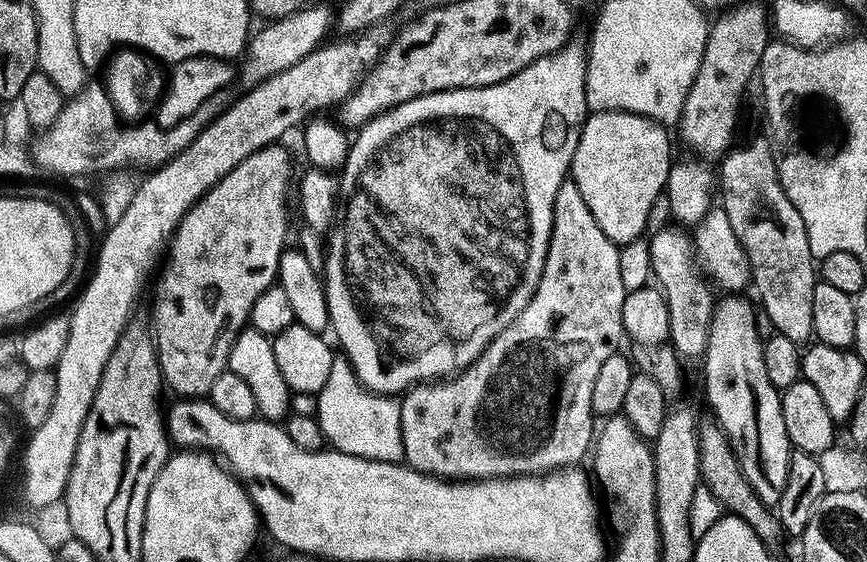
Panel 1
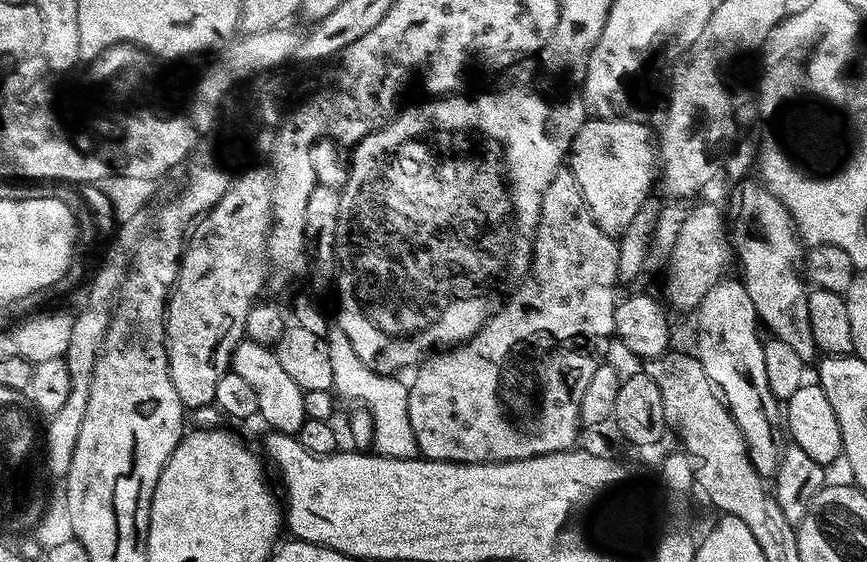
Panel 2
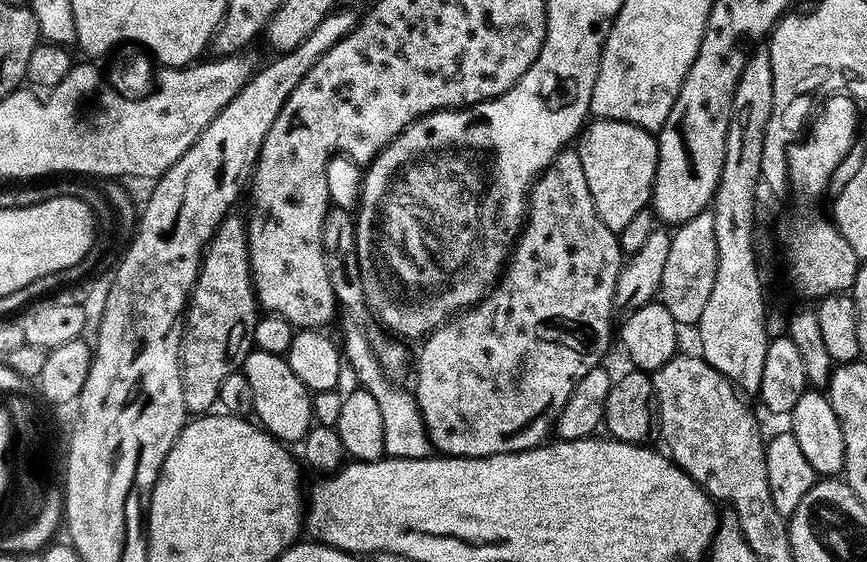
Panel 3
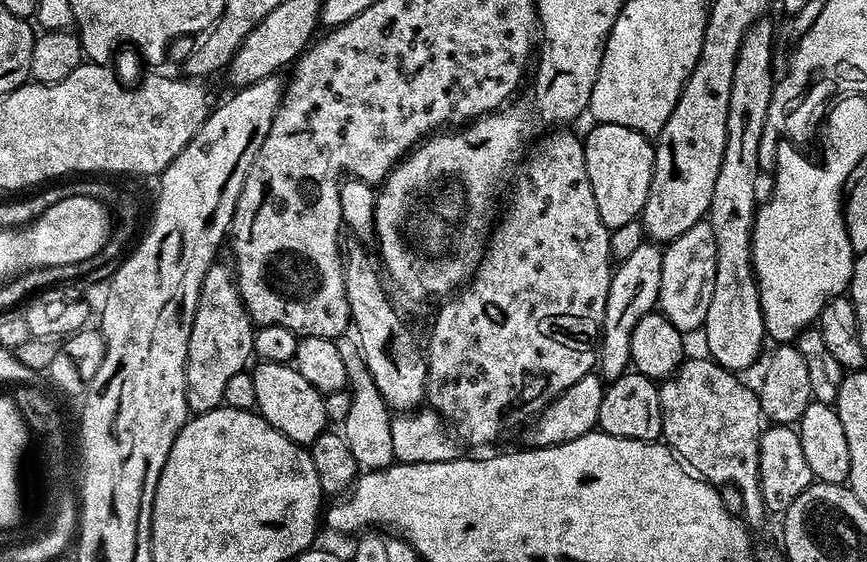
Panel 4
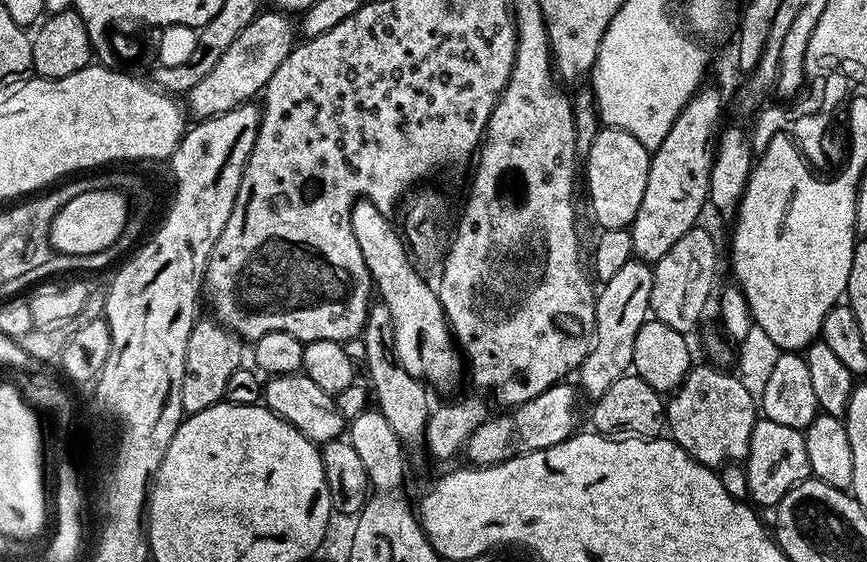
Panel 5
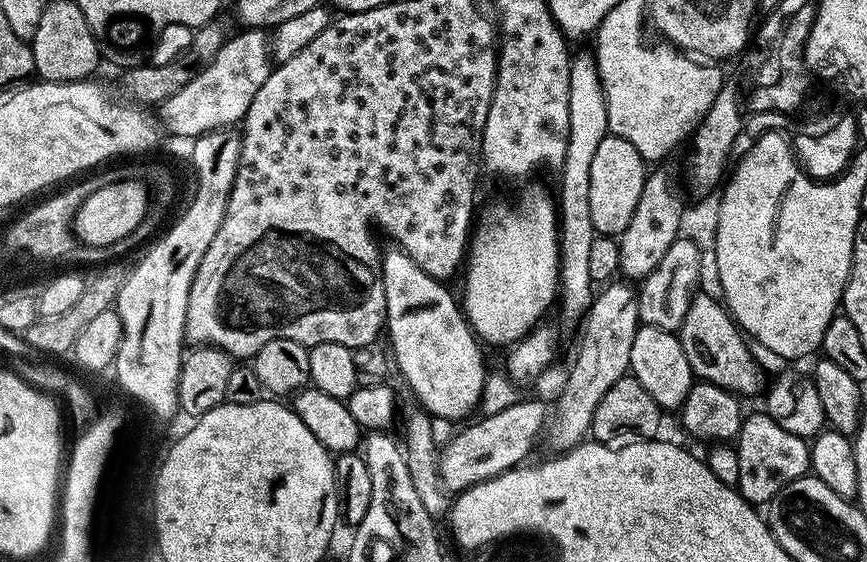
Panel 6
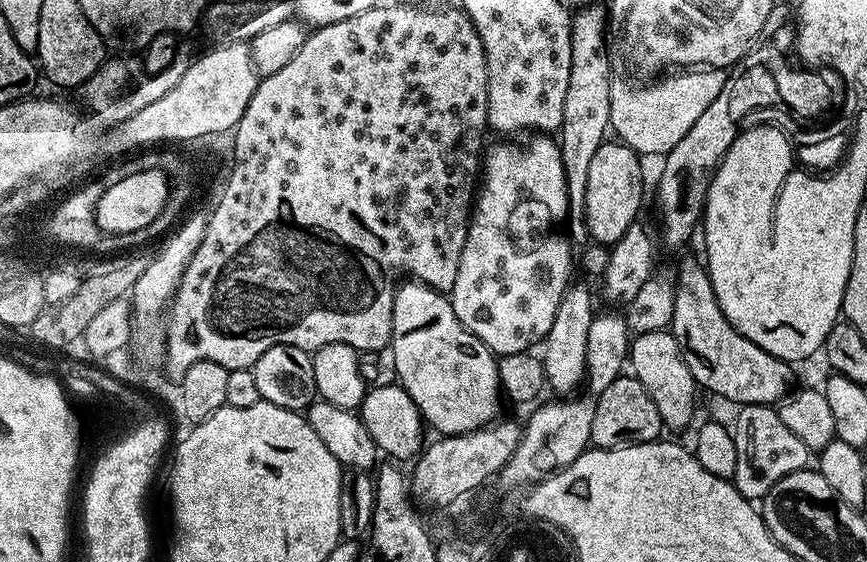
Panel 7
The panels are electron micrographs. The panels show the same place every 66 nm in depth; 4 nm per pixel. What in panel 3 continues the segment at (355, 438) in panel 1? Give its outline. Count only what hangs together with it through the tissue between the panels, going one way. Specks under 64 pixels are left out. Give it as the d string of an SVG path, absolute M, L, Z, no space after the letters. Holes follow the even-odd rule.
M345 315L342 322L342 354L354 370L363 389L374 396L382 415L384 429L385 453L391 459L420 460L425 459L430 452L428 436L425 434L424 423L420 411L417 409L415 395L396 386L381 368L371 348L367 333L363 332L358 322L359 319L353 315Z

